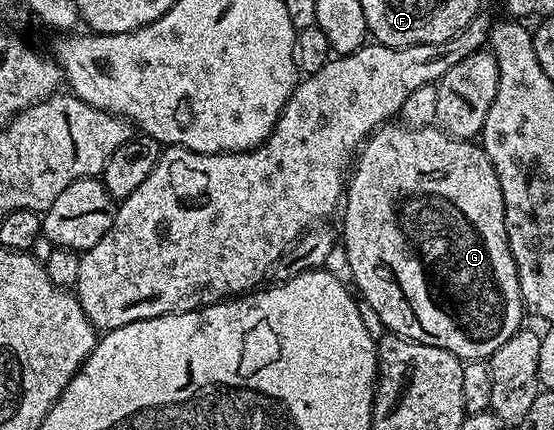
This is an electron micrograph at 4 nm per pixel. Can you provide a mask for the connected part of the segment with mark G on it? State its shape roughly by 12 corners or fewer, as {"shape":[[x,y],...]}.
{"shape":[[382,124],[340,246],[389,333],[486,360],[523,329],[481,145]]}

